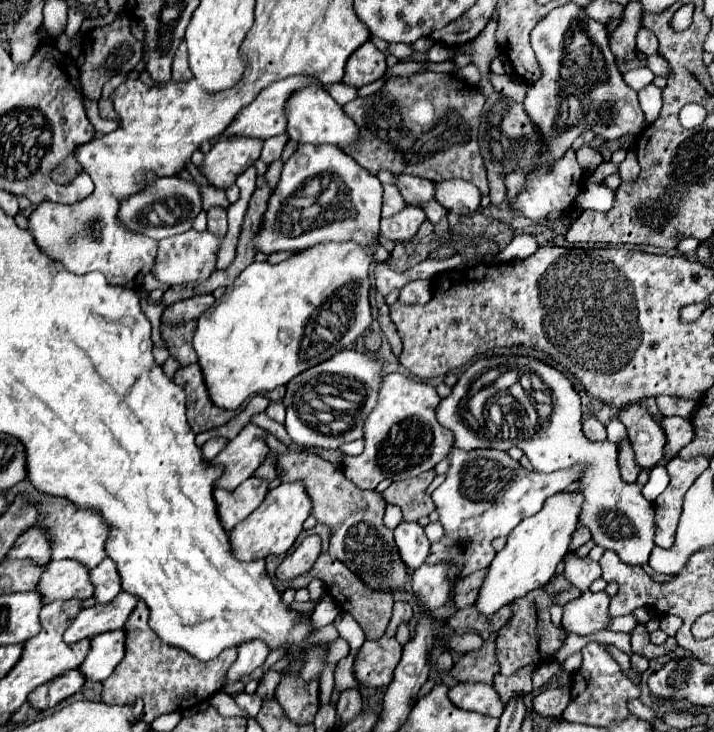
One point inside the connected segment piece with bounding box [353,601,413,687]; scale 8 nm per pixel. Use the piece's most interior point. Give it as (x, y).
(376, 661)

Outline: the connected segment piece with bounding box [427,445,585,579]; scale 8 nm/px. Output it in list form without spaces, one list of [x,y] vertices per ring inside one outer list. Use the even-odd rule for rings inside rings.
[[[451,447],[451,453],[445,457],[449,461],[449,471],[445,473],[445,481],[433,491],[433,501],[439,511],[439,521],[445,527],[445,535],[441,541],[431,545],[431,555],[427,557],[427,563],[437,563],[437,561],[451,561],[455,567],[451,569],[451,577],[465,577],[471,575],[473,571],[479,571],[487,565],[491,565],[495,551],[491,547],[491,541],[501,535],[509,535],[525,517],[535,515],[547,497],[555,495],[557,491],[565,491],[573,487],[579,477],[583,475],[585,465],[573,465],[571,469],[555,471],[555,473],[537,473],[537,471],[527,471],[521,467],[519,461],[513,461],[505,451],[499,449],[455,449]]]

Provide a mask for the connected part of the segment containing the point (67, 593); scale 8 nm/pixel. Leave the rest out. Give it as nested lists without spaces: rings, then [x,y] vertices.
[[[49,561],[37,591],[43,595],[43,601],[49,603],[71,597],[89,599],[95,587],[91,587],[89,569],[83,569],[79,561]]]

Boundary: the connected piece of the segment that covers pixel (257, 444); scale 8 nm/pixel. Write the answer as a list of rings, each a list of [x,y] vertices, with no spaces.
[[[249,423],[217,457],[215,463],[225,465],[225,473],[217,481],[217,487],[235,491],[245,479],[249,479],[255,469],[263,463],[269,453],[269,445],[265,441],[267,431],[257,431],[253,423]]]

